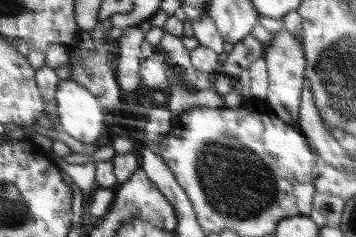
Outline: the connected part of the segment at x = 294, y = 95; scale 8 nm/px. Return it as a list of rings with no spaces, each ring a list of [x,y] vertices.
[[[283,22],[281,25],[282,29],[274,34],[271,44],[265,47],[263,55],[269,82],[269,91],[265,99],[284,122],[294,126],[299,124],[300,91],[306,87],[306,49],[302,40],[283,27]]]

